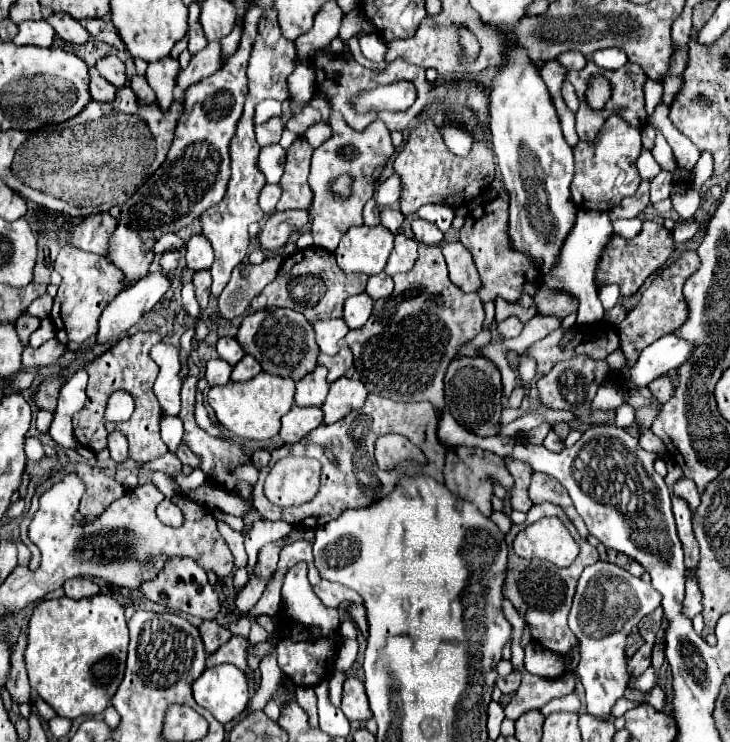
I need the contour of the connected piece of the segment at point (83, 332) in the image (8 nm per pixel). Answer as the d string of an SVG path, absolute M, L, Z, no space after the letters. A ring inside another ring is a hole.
M65 244L55 260L55 270L63 276L63 282L59 286L59 292L55 296L51 320L57 330L57 338L65 344L75 342L81 344L87 338L95 336L99 330L99 316L103 308L127 288L125 274L121 268L111 264L107 258L101 258L99 254L81 252L73 248L71 244Z

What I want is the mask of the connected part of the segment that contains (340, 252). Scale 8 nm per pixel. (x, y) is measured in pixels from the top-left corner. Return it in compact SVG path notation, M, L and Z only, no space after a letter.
M353 226L341 238L335 258L343 272L363 272L367 276L383 272L393 250L393 234L385 226Z

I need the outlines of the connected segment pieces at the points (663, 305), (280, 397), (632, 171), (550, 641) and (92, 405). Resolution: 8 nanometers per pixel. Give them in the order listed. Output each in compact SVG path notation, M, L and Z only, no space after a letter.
M693 250L683 252L683 256L679 260L675 260L671 266L667 266L661 274L655 276L651 286L641 294L641 300L637 302L637 306L619 324L617 330L621 334L621 350L627 356L627 366L631 366L637 360L637 354L641 354L641 350L645 346L653 344L661 336L671 334L673 330L677 330L685 324L689 310L687 310L687 302L683 296L683 284L697 270L697 266L699 266L697 252L693 252Z
M261 372L249 382L229 382L225 386L215 386L207 394L209 406L215 410L217 420L235 436L243 440L271 440L279 434L281 416L293 406L291 394L295 394L295 382L291 378L277 378Z
M619 114L607 118L601 126L595 142L579 142L573 148L575 154L575 178L571 182L571 198L575 206L583 210L609 212L622 199L633 196L638 189L641 176L637 172L637 158L641 154L641 130L633 128Z
M551 502L535 504L535 506L531 506L531 510L527 514L527 520L539 520L541 516L559 516L565 522L565 526L569 528L569 532L573 534L573 538L577 540L577 544L581 546L581 554L577 556L577 560L569 568L557 568L551 562L541 562L541 560L523 560L513 552L513 538L519 530L519 526L513 526L511 532L507 534L509 568L507 568L507 582L503 586L503 594L505 594L505 598L509 598L513 602L513 606L527 620L529 628L531 628L531 636L537 644L553 650L555 654L567 656L571 646L577 642L575 634L569 630L569 624L567 624L567 616L569 616L569 610L571 610L575 586L577 586L577 580L579 580L583 568L595 564L599 560L599 554L597 554L595 546L591 546L587 540L583 540L577 534L573 522L567 518L567 514L561 510L561 506L551 504Z
M137 332L133 336L121 338L115 346L111 346L107 352L103 352L101 356L97 356L93 362L87 364L87 372L89 372L87 402L77 414L73 414L75 438L81 446L85 446L93 452L101 452L105 448L103 412L107 406L107 398L115 390L127 390L133 396L135 410L131 420L117 424L116 429L122 432L128 440L129 458L135 462L149 462L167 452L167 446L159 434L161 408L153 394L153 382L159 374L159 366L149 356L151 346L155 346L159 342L161 342L161 336L157 332Z

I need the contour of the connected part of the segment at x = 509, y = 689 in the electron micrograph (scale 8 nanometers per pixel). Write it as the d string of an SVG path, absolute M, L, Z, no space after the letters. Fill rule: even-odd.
M515 670L513 674L505 676L505 678L499 678L497 680L497 688L503 692L503 694L513 694L521 684L521 674Z

